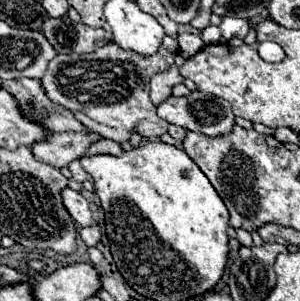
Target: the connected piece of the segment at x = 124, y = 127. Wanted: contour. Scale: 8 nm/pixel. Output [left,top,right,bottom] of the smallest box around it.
[40,35,178,143]

